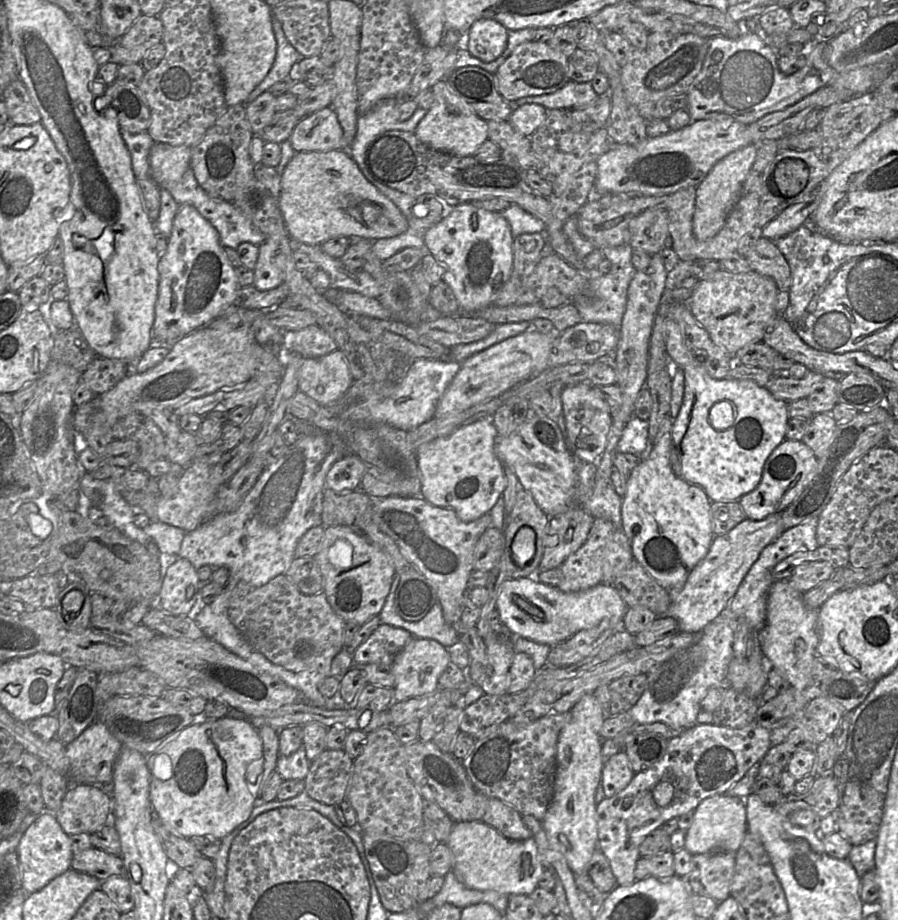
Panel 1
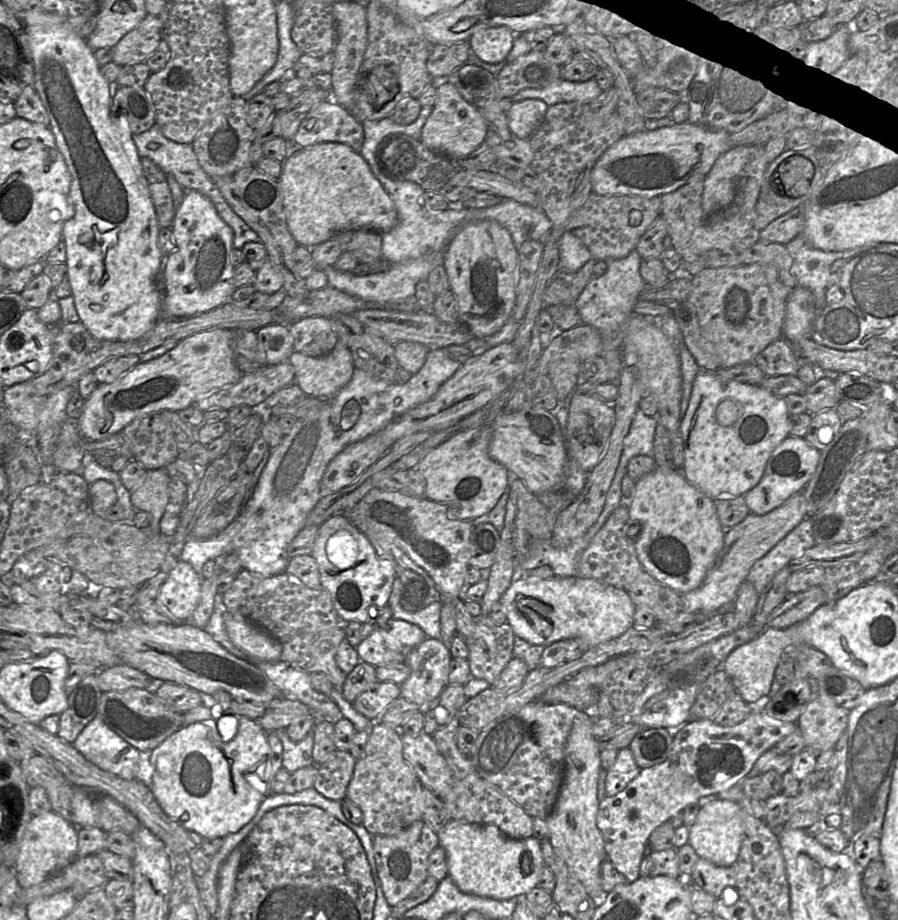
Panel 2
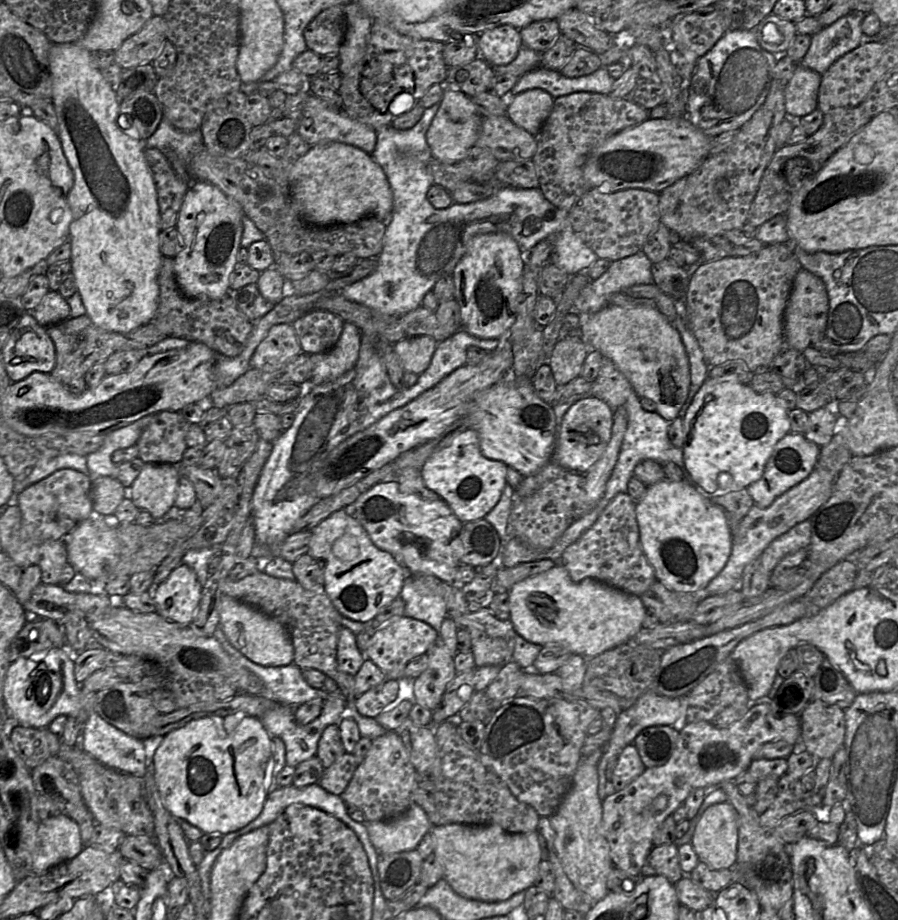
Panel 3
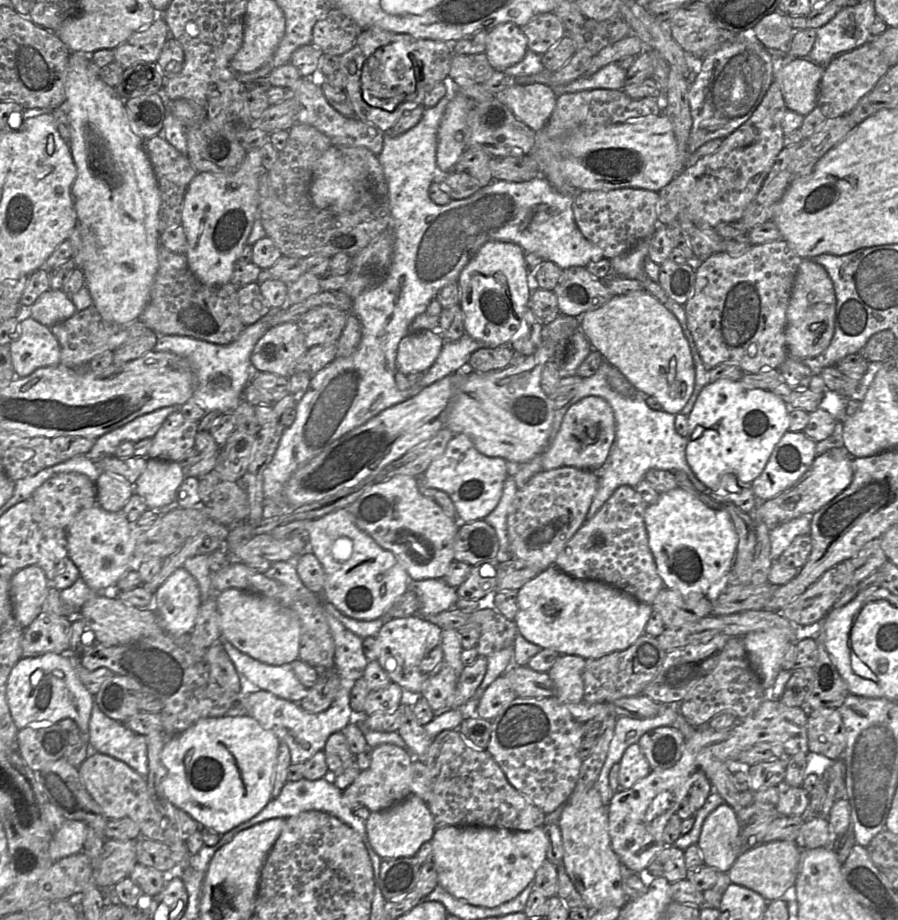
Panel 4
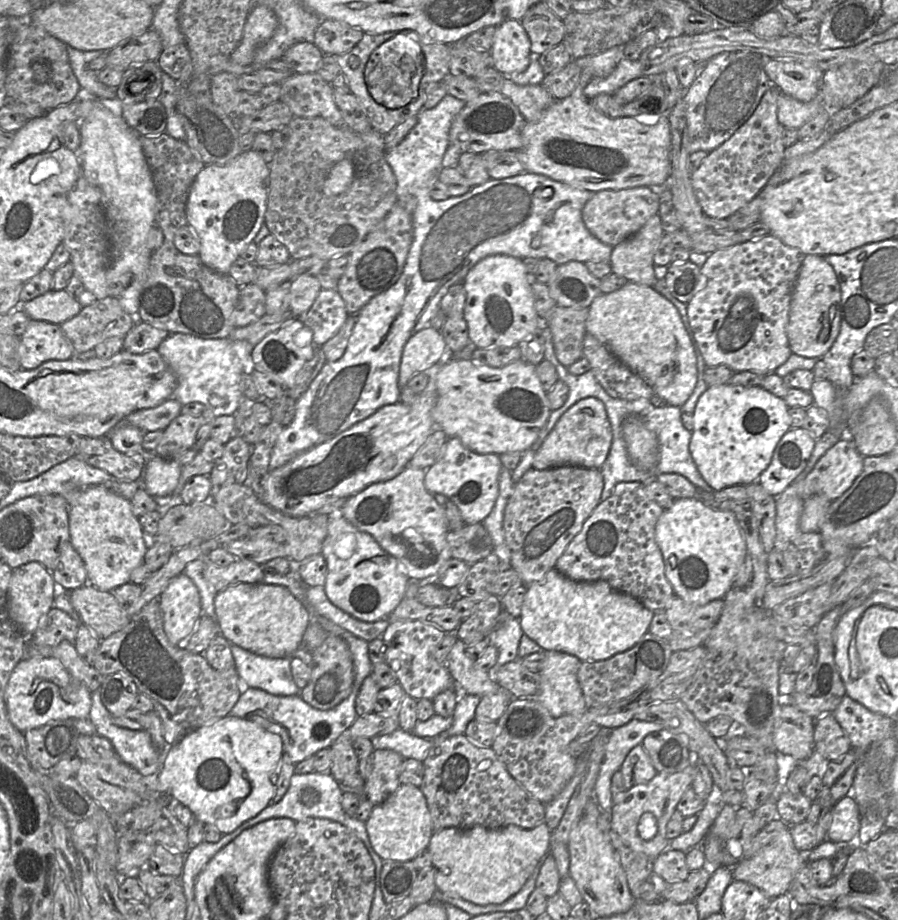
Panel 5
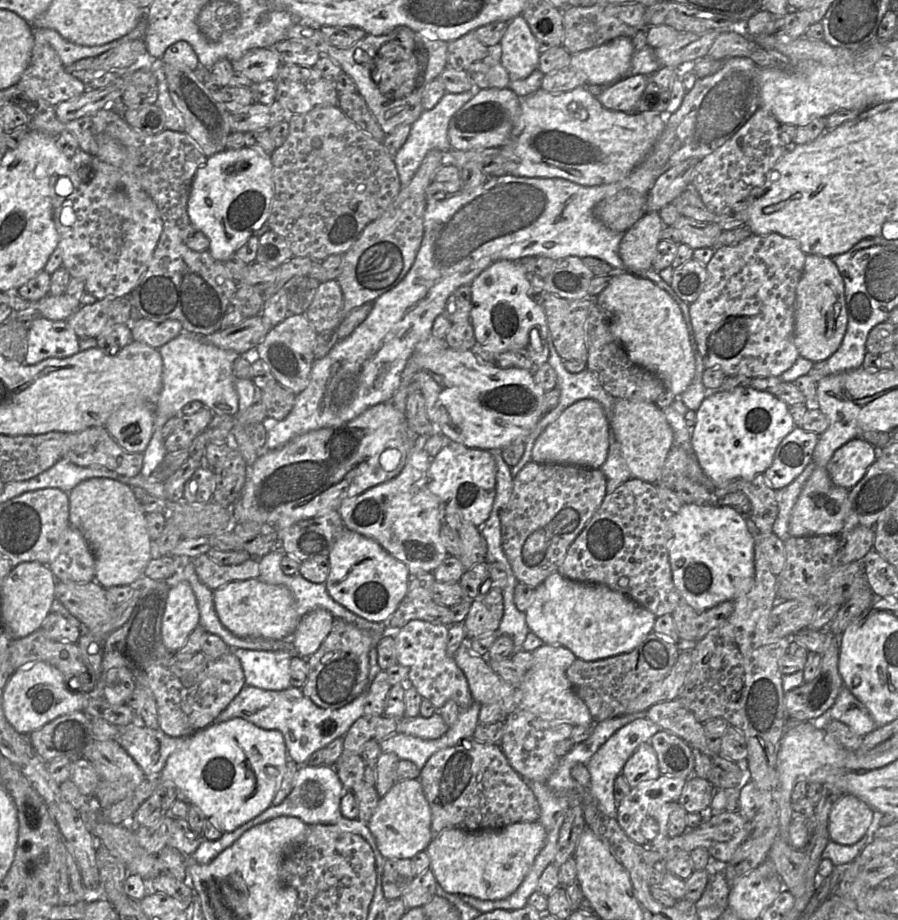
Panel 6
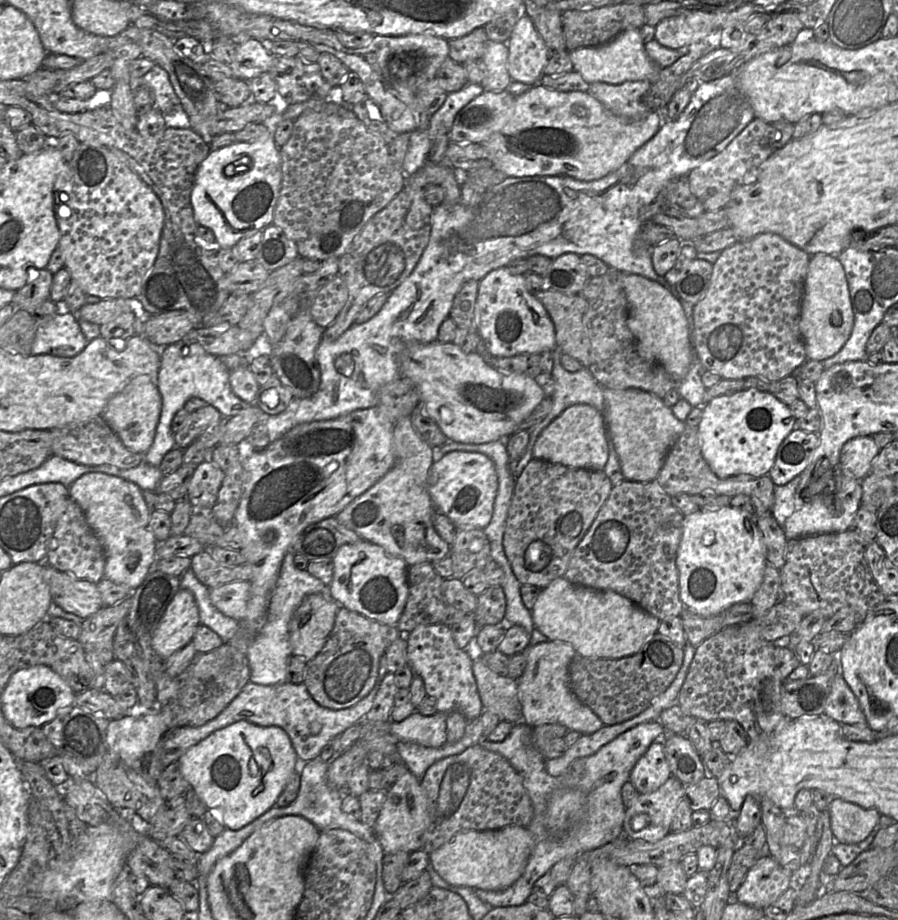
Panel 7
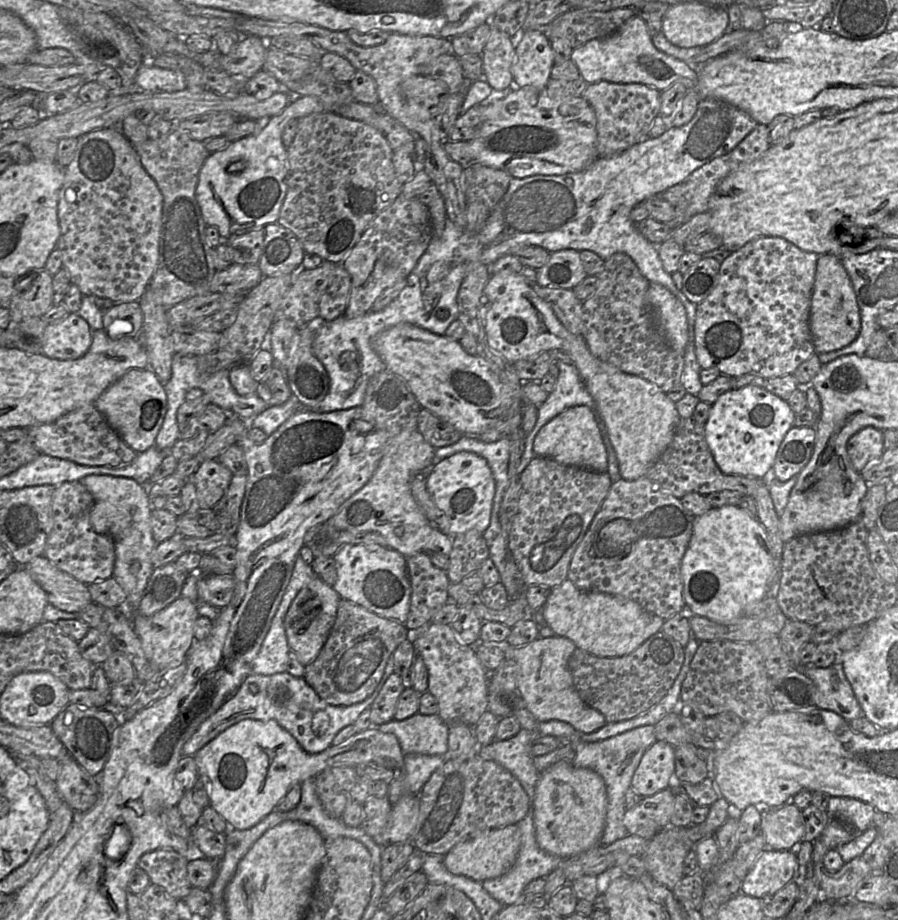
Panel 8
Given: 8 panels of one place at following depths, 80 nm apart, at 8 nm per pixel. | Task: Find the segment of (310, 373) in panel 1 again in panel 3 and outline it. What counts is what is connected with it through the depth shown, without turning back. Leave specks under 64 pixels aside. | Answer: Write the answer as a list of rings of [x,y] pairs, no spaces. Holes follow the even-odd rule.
[[[349,322],[344,323],[342,334],[329,351],[310,355],[313,371],[308,385],[333,381],[351,370],[359,356],[361,332]]]

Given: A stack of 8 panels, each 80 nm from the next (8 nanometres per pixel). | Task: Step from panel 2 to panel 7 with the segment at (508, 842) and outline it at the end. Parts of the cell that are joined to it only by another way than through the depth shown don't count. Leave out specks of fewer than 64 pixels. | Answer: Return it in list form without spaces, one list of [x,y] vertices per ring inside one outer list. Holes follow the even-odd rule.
[[[510,825],[497,830],[462,831],[429,854],[430,865],[447,883],[489,891],[511,886],[523,874],[534,848],[527,827]]]

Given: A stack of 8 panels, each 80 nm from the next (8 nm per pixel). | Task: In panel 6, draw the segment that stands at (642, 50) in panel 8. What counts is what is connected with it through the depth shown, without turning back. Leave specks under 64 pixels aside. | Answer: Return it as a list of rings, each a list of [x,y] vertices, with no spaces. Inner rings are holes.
[[[621,36],[599,47],[571,54],[570,66],[585,75],[586,85],[609,85],[629,74],[634,52],[632,38]]]

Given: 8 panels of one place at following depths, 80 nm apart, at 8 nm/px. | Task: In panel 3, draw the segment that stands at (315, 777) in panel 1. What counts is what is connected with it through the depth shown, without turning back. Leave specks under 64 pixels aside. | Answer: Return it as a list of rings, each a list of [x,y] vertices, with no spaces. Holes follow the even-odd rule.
[[[345,753],[324,769],[319,785],[326,791],[341,795],[347,788],[358,764],[352,753]]]

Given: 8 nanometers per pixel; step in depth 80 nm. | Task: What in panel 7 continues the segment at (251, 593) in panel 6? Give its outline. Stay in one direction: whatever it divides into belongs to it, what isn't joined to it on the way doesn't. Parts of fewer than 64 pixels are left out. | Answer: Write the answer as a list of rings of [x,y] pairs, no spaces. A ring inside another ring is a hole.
[[[233,581],[210,589],[212,604],[224,615],[240,621],[245,616],[251,592],[249,581]]]

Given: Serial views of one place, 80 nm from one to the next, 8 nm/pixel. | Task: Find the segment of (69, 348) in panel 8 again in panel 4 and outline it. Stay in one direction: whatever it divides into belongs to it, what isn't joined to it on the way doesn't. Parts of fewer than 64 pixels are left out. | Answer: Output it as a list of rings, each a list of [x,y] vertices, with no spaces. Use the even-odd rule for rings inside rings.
[[[32,317],[22,319],[16,338],[9,344],[12,366],[17,377],[60,364],[60,345],[51,331]]]

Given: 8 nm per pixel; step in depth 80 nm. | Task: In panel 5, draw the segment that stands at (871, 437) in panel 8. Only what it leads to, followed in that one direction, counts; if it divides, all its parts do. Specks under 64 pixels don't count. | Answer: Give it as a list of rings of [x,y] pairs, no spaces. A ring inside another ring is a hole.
[[[840,439],[821,456],[804,478],[801,498],[806,500],[813,495],[821,495],[829,501],[839,498],[862,472],[863,460],[864,457],[858,452],[852,440]]]

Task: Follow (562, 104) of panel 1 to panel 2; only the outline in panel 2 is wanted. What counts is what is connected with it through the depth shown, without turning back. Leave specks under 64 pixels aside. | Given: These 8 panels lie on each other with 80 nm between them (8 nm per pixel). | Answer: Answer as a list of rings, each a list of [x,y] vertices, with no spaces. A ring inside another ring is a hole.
[[[561,78],[544,88],[523,89],[511,97],[510,100],[519,102],[525,99],[540,99],[548,106],[562,102],[590,103],[600,96],[602,91],[595,78],[582,82]]]

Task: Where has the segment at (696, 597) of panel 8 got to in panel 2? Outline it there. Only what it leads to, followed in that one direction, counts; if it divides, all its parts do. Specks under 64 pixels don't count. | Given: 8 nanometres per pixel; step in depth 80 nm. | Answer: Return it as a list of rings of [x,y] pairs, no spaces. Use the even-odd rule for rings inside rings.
[[[660,467],[638,479],[632,498],[624,499],[629,500],[628,535],[636,538],[635,550],[643,569],[681,595],[698,588],[724,545],[726,531],[718,519],[714,499],[688,482],[679,469]]]

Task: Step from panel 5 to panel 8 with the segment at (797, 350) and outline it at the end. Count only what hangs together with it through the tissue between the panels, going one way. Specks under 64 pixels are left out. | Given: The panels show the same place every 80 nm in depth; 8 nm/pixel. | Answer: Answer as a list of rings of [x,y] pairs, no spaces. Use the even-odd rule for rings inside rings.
[[[833,254],[819,255],[811,295],[809,329],[815,354],[839,350],[859,335],[861,316],[850,277],[841,259]]]

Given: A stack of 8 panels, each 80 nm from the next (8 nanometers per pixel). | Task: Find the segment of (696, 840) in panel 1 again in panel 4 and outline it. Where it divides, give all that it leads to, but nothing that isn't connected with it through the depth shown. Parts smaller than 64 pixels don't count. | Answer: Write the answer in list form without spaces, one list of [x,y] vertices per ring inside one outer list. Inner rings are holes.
[[[721,804],[705,819],[696,844],[705,865],[727,873],[741,851],[739,823],[734,810]]]

